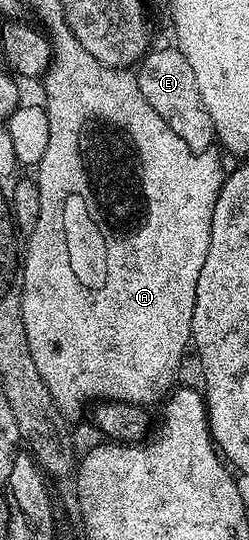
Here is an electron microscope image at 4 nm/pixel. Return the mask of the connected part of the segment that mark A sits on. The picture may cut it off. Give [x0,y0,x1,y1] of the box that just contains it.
[20,20,224,412]

